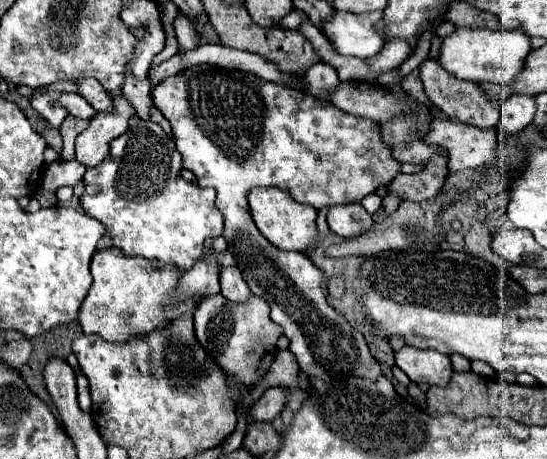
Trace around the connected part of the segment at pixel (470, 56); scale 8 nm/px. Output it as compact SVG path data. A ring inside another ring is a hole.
M455 29L449 37L443 39L439 63L457 79L473 83L511 83L525 65L525 57L531 51L531 39L515 29Z

